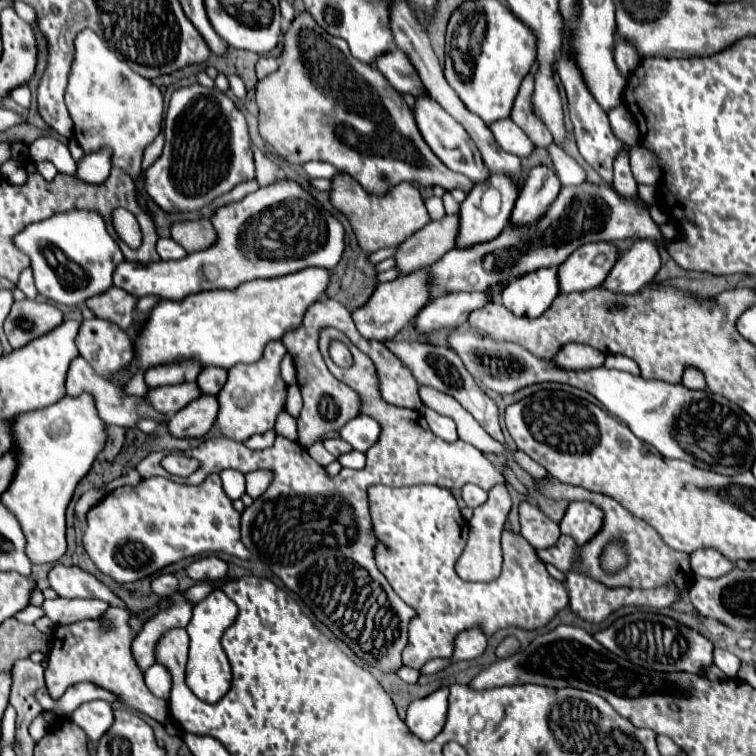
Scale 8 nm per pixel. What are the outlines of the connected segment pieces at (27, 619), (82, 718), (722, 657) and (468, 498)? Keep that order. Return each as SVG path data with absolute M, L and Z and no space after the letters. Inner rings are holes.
M27 606L27 608L23 608L23 610L19 610L17 614L15 614L15 618L19 620L19 622L23 622L23 624L33 624L37 618L41 618L45 612L41 610L41 608L37 608L37 606Z
M91 700L81 704L73 714L71 720L79 724L89 740L99 740L115 722L115 714L111 710L111 704L105 700Z
M715 650L713 662L723 670L725 676L729 676L729 678L735 678L735 676L737 676L737 670L739 670L739 658L733 656L731 652L727 652L727 650Z
M465 484L461 492L463 492L463 500L467 502L469 508L475 508L487 500L487 492L475 484Z

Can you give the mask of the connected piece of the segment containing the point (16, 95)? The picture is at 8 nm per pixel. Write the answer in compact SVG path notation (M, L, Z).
M27 84L13 88L13 90L9 92L9 96L11 96L19 106L25 106L25 108L27 108L27 106L31 104L31 90L29 90Z

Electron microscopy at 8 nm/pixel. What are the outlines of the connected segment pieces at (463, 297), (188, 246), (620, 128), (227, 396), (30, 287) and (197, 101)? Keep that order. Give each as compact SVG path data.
M451 292L451 294L443 294L437 300L433 300L433 304L429 302L425 308L421 308L421 312L417 314L417 318L413 320L415 332L417 334L433 334L441 328L453 330L459 328L463 324L467 324L467 316L485 306L487 294L485 292Z
M207 218L173 222L171 238L187 252L197 252L209 248L215 242L215 230L211 228L211 222Z
M621 105L607 112L607 115L614 134L624 143L631 145L630 147L634 147L640 140L639 131L628 113L626 106Z
M273 340L267 344L265 354L255 364L235 364L229 370L227 382L217 394L219 400L219 414L215 420L215 428L235 442L245 442L253 434L263 434L273 430L277 412L285 410L287 400L287 384L281 378L281 360L287 354L283 340Z
M27 268L27 270L21 274L21 278L19 278L19 282L17 282L17 288L19 288L27 298L35 298L35 296L37 296L37 288L35 288L35 284L33 284L31 268Z
M189 84L175 90L165 120L163 154L145 172L147 194L167 212L193 212L251 178L255 178L251 138L237 104L219 88Z

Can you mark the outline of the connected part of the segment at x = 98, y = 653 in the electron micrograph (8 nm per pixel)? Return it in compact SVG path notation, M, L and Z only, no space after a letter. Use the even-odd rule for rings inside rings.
M109 606L103 612L103 616L97 620L81 620L81 622L73 622L67 626L55 626L53 646L49 652L49 666L45 668L47 690L53 698L61 698L63 692L71 684L91 682L99 688L113 692L121 704L127 704L129 708L133 708L141 714L147 714L153 720L165 724L165 722L169 722L167 702L153 696L143 682L143 674L131 656L133 636L131 636L127 620L129 620L127 610ZM105 622L109 624L109 628L101 628L101 624L105 624Z

